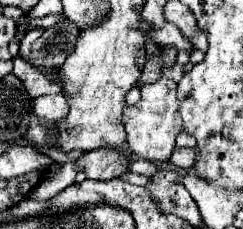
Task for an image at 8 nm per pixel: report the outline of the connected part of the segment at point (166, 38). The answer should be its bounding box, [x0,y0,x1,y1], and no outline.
[151,24,193,50]

